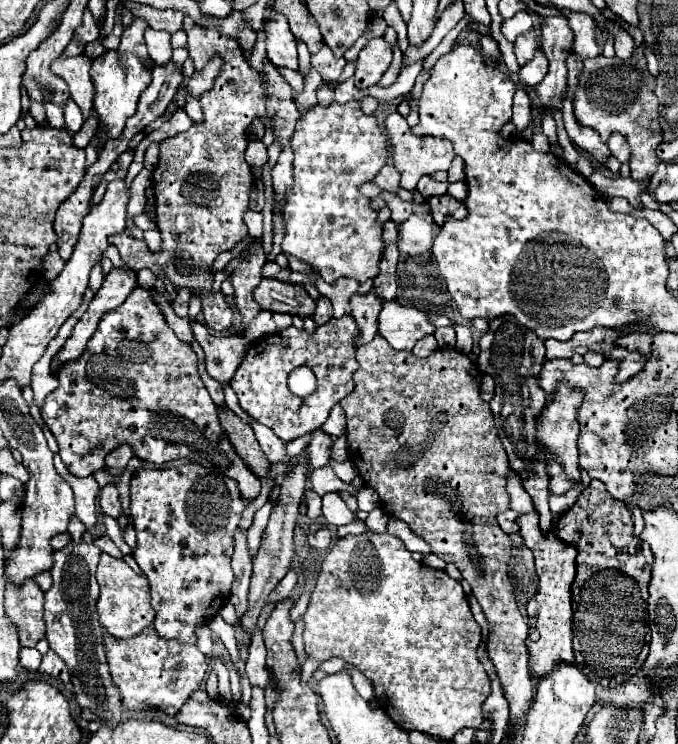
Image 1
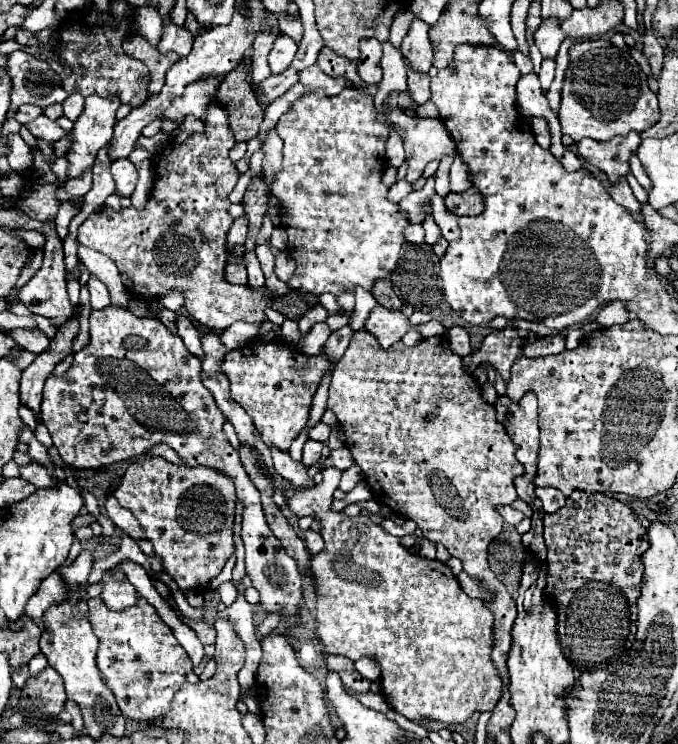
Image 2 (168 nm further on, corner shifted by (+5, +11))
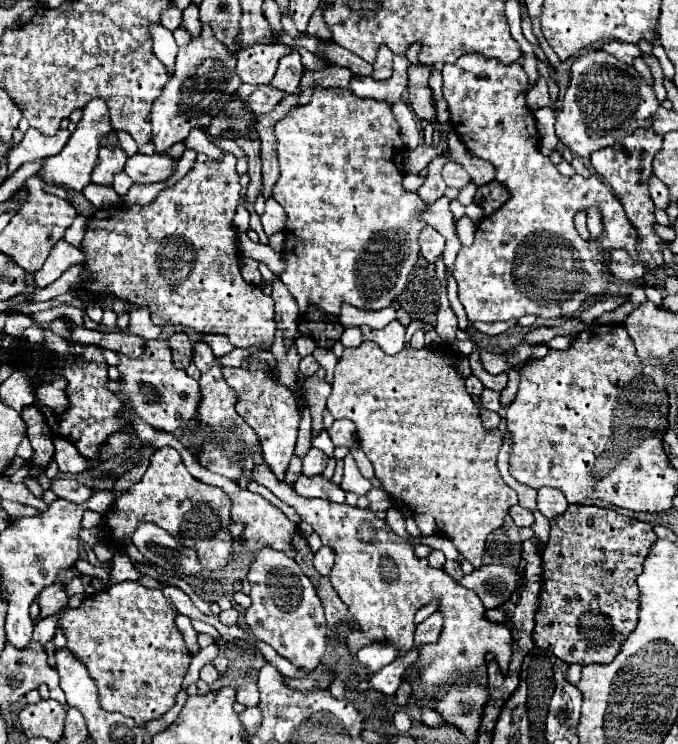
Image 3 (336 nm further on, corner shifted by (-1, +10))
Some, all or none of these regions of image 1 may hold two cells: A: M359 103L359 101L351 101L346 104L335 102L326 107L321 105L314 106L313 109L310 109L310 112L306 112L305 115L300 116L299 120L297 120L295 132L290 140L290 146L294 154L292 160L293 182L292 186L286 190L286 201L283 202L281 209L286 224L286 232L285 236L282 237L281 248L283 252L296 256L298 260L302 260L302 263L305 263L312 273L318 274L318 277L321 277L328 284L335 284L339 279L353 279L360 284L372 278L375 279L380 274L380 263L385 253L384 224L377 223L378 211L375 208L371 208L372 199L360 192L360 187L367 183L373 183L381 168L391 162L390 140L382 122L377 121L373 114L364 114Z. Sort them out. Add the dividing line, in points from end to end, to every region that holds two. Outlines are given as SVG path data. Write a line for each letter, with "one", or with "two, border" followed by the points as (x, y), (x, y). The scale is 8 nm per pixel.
A: one

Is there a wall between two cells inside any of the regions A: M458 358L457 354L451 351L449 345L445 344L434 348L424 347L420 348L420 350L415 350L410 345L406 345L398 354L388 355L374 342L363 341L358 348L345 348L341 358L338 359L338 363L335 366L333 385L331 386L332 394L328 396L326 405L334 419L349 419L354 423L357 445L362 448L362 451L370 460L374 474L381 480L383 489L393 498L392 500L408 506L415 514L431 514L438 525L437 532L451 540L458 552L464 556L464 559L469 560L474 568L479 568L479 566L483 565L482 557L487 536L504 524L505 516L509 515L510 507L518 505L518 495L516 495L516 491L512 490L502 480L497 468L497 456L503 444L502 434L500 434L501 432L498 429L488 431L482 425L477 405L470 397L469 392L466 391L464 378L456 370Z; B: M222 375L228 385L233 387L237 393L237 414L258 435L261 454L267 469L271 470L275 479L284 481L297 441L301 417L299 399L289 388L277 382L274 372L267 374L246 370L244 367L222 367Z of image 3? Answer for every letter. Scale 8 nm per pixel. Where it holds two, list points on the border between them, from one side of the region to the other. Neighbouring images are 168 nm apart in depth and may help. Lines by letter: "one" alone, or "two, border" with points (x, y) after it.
A: one
B: one

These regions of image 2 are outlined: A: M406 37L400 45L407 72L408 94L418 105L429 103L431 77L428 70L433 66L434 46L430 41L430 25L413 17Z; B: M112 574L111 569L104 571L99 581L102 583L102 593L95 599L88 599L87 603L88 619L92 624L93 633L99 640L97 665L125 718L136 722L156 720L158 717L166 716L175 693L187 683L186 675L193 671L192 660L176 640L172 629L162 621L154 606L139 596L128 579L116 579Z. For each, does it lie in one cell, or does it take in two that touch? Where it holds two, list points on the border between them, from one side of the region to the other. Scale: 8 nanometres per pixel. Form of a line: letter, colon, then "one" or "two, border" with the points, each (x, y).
A: two, border (403, 58), (413, 68), (427, 74)
B: two, border (99, 596), (102, 602), (113, 611), (130, 607), (137, 601), (139, 596)

